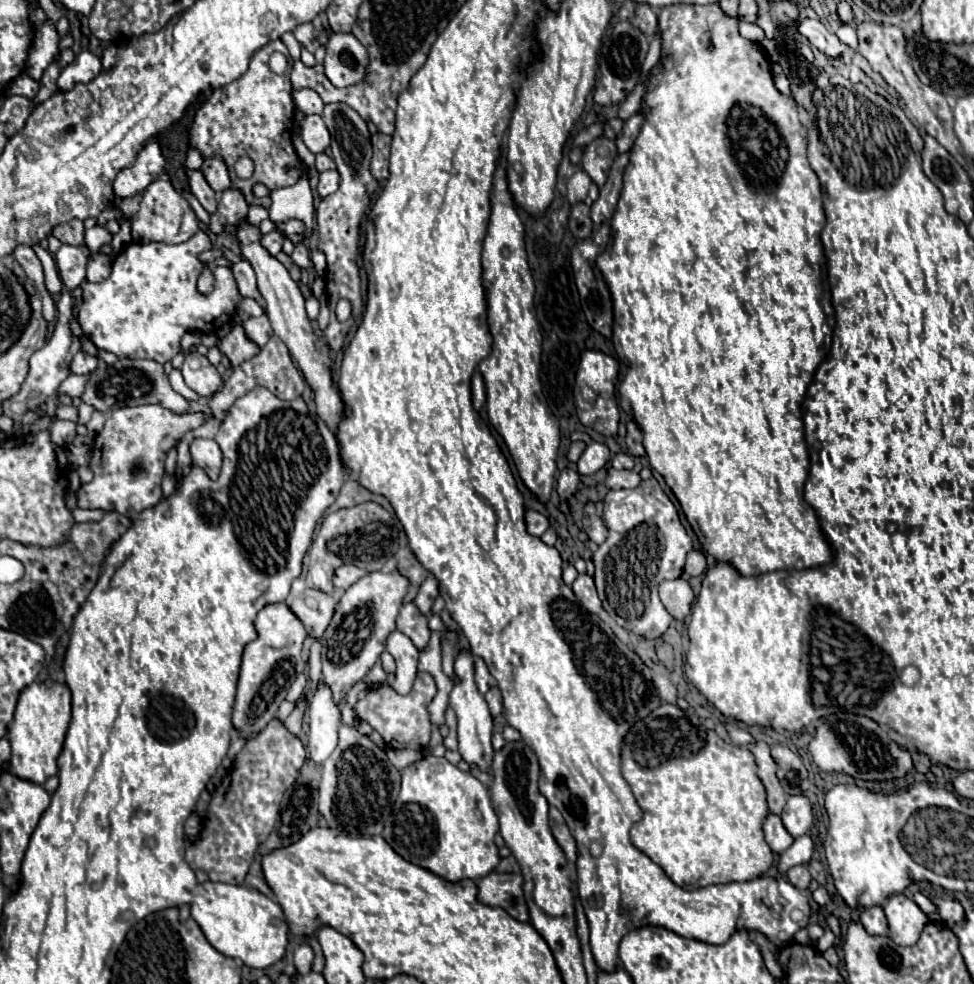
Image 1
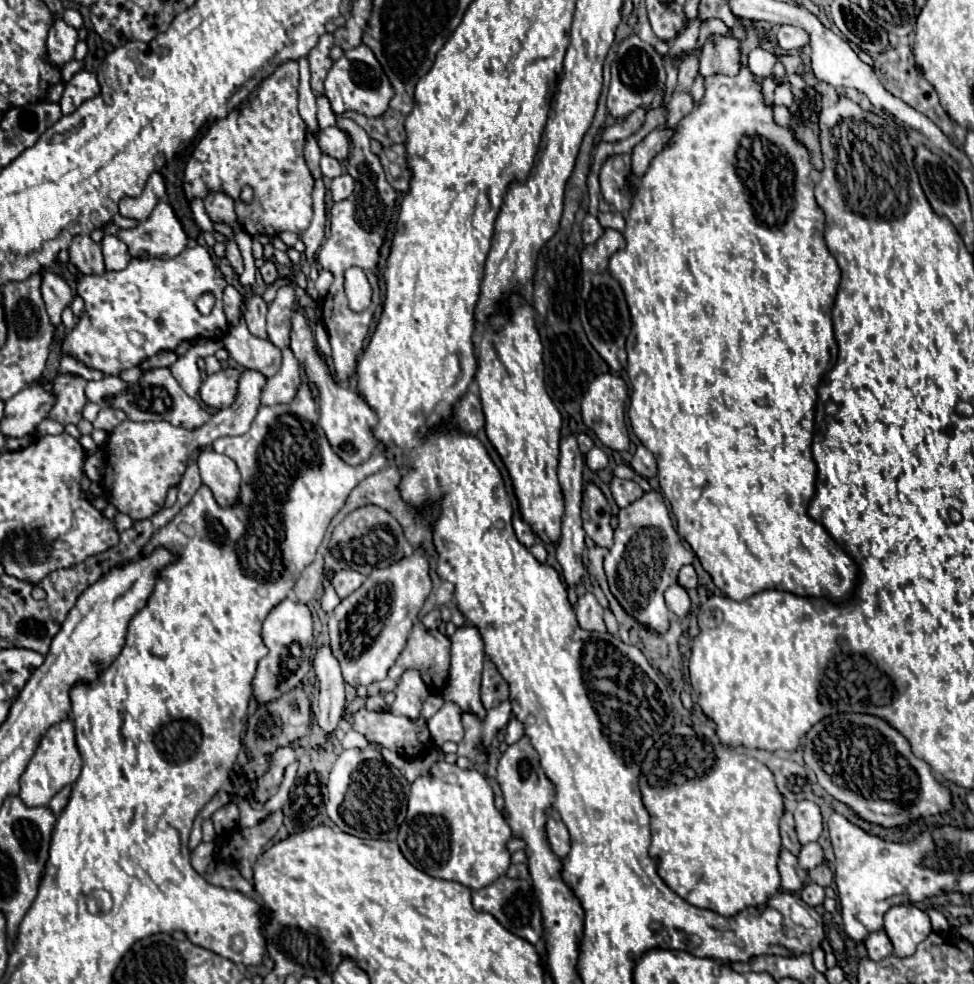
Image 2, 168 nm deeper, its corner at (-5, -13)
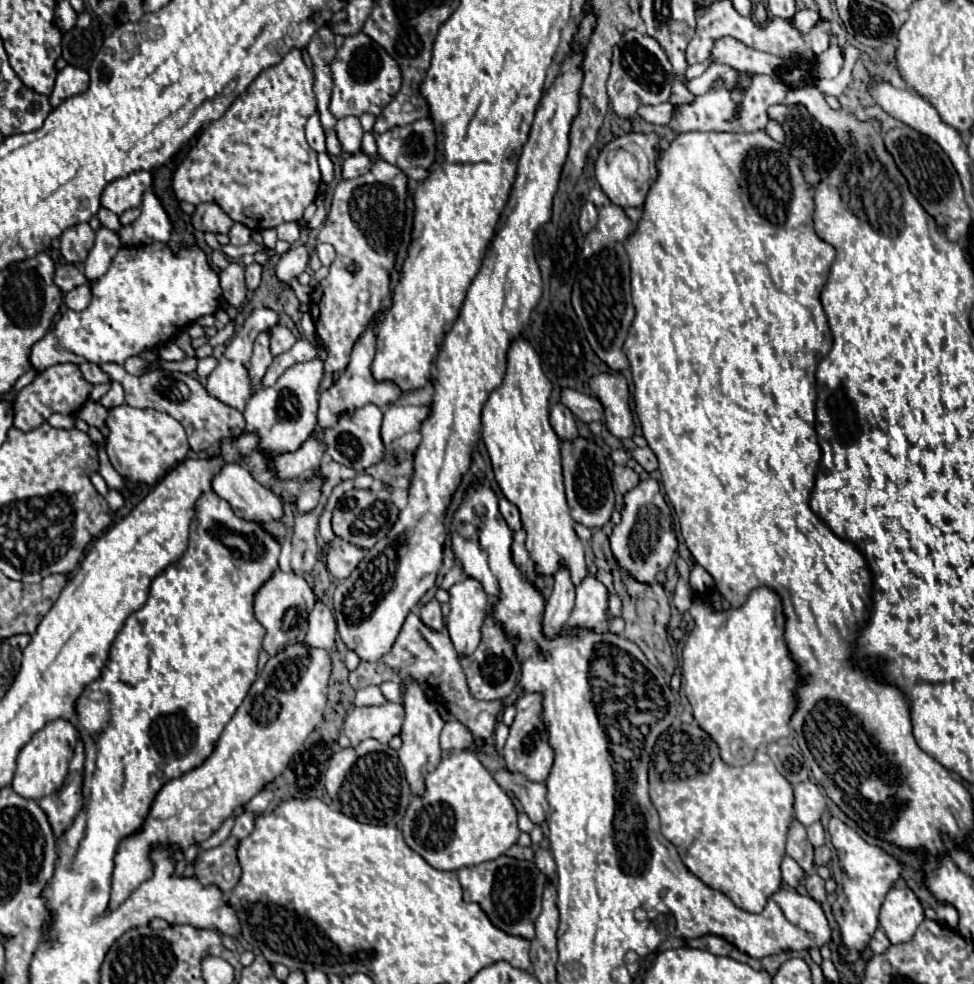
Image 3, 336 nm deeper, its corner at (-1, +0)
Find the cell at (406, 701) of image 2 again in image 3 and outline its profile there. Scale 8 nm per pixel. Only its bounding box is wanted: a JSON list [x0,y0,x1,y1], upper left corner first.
[398,679,444,795]

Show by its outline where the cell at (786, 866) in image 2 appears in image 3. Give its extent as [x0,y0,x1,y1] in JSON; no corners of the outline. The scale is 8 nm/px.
[782,857,804,887]

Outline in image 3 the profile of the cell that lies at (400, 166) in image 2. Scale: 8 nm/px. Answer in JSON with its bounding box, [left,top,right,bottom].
[376,117,436,181]

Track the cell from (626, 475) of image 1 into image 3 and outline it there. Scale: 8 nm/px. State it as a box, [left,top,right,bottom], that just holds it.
[612,465,638,493]

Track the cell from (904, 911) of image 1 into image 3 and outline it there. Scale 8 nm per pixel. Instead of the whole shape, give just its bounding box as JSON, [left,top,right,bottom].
[880,887,924,945]

